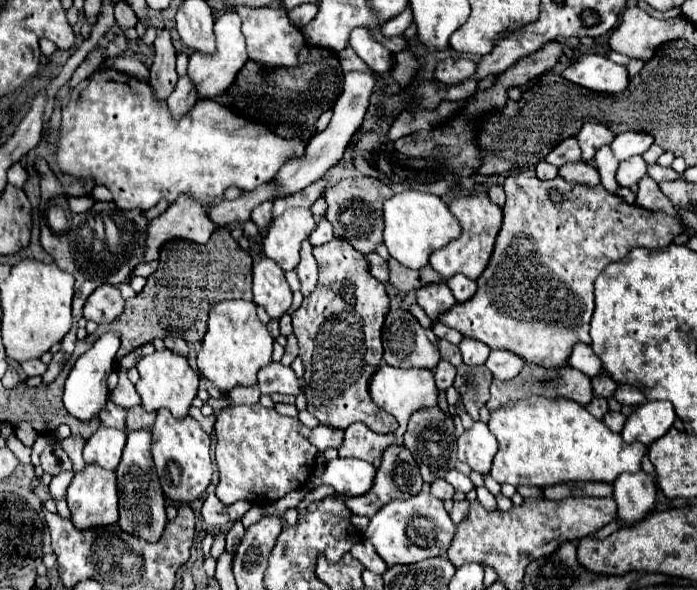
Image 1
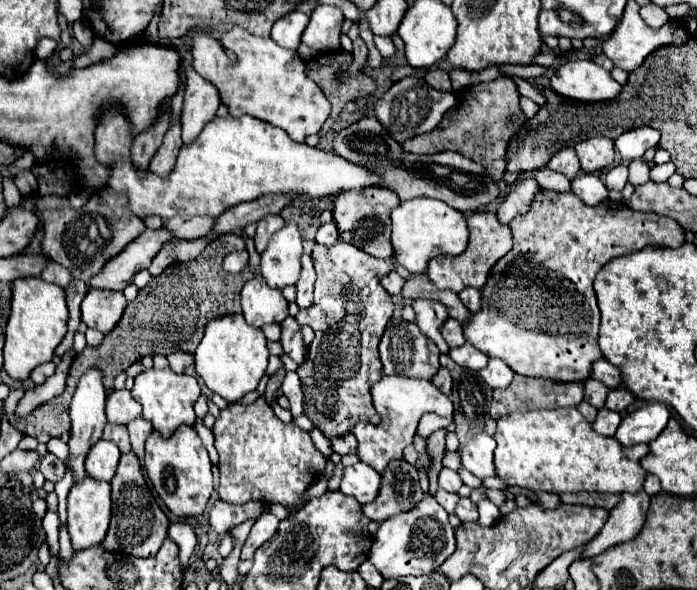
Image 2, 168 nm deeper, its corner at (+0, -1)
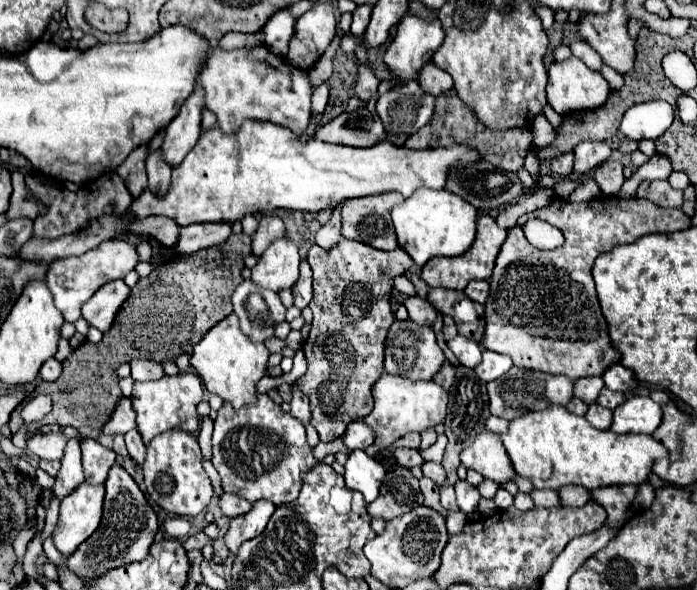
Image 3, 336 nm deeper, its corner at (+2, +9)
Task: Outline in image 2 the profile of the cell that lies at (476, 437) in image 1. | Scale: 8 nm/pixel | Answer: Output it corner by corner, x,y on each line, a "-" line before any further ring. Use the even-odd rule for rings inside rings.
482,431
480,435
476,435
476,439
464,445
464,449
460,451
462,467
480,479
492,477
494,475
494,457
492,457
494,449
496,449
496,441

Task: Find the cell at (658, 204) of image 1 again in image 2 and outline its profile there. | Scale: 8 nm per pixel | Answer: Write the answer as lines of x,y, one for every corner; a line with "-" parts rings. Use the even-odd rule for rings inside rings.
636,159
636,161
632,161
628,167
630,167
630,177
628,177
630,183
634,183
634,185
644,185
644,183
650,181
650,167
648,167
646,161

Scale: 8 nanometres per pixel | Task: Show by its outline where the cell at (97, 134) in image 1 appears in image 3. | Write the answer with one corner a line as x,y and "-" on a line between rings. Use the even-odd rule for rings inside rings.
246,121
234,135
226,135
218,127
202,131
194,149
184,157
180,167
172,171
172,185
166,197
154,197
146,189
132,203
132,211
134,215
166,215
178,221
180,227
192,223
236,223
242,221
248,213
266,215
274,209
320,213
324,209
334,209
340,203
354,197
370,197
386,191
398,191
404,197
410,197
418,187
444,189
446,177
450,175
450,169
454,169
454,165
472,165
480,159
480,153
466,145
410,151
406,147
394,147
390,141
382,141
378,145
372,145
370,149
330,145
318,139
308,139
302,143
286,127
260,121

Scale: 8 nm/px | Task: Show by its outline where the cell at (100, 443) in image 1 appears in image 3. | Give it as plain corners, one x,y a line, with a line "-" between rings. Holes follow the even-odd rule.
96,439
82,441
82,467
86,483
102,485
114,463
116,455
110,449
104,449

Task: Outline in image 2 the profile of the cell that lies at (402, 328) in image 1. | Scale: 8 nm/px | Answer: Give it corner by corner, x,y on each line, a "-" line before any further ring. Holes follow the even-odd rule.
404,319
388,323
380,341
380,359
384,375
432,379
440,367
440,363
430,357
428,337
420,333
416,323

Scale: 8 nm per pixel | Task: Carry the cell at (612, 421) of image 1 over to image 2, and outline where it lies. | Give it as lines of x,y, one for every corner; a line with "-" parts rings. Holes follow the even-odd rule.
602,407
602,409
598,411
598,417
596,417
596,421
592,423
592,427
594,427
596,433
606,435
606,437
612,437
612,435
616,433
620,421
622,421
620,413
616,413
616,411
608,411
606,407

